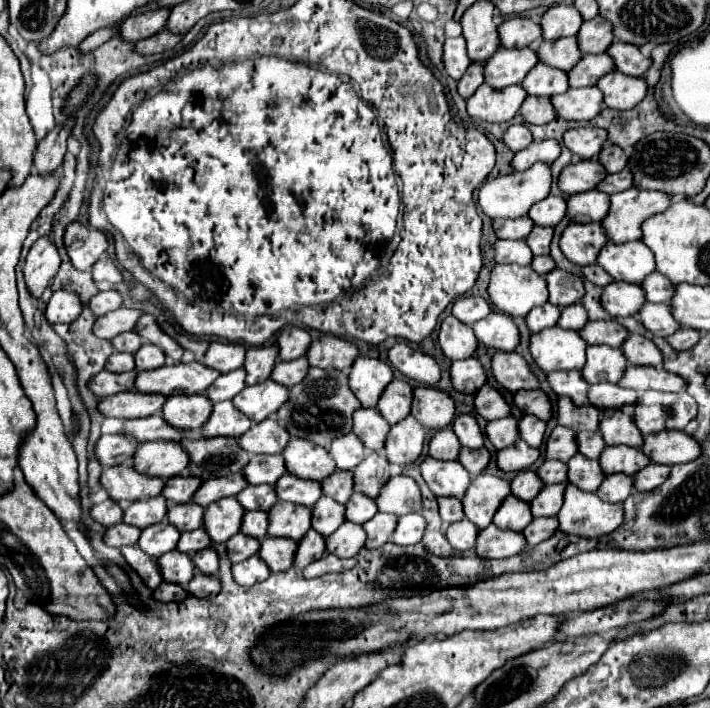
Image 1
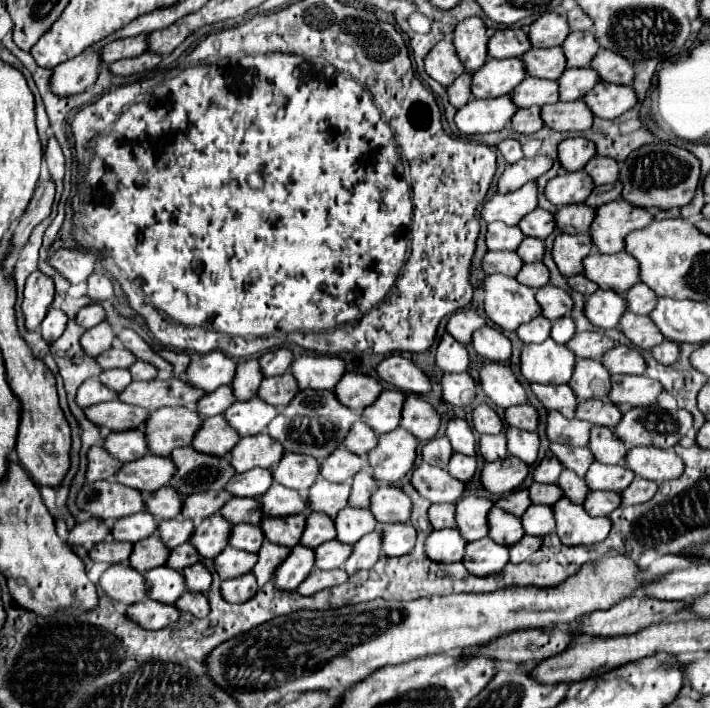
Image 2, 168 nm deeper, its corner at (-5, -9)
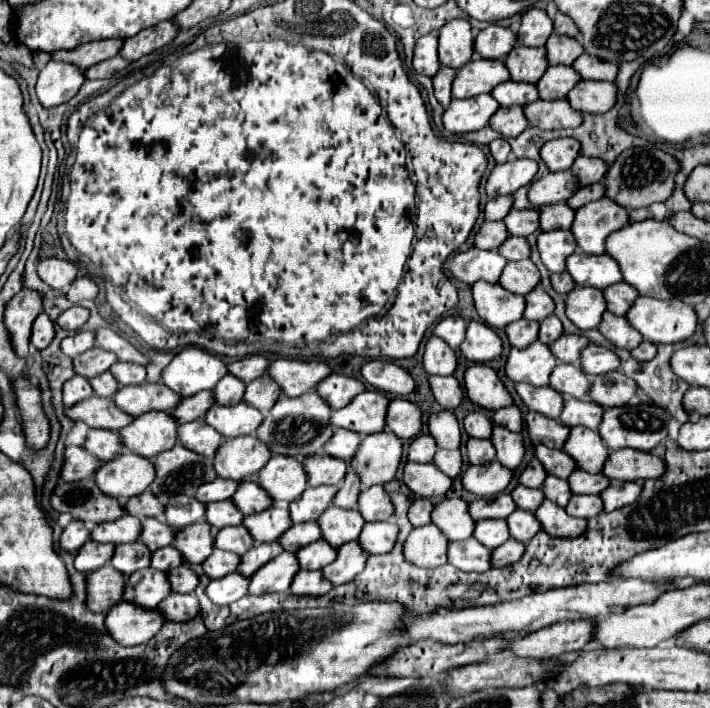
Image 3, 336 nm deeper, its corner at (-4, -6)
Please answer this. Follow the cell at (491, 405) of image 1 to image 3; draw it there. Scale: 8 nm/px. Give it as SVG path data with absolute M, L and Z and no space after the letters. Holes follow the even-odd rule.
M479 410L467 414L463 420L463 426L465 426L465 432L473 438L489 438L493 432L493 422Z

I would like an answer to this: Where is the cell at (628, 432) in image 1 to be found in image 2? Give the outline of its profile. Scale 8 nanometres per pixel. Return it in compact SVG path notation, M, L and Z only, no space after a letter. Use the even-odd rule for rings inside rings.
M592 427L590 431L590 443L588 443L594 461L604 465L618 465L626 457L626 447L620 439L614 437L612 429L608 427Z

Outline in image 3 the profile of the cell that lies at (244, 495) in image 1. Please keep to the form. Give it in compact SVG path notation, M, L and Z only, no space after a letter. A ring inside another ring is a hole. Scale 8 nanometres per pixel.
M221 500L219 504L207 504L207 522L213 528L241 526L245 514L235 506L233 500Z

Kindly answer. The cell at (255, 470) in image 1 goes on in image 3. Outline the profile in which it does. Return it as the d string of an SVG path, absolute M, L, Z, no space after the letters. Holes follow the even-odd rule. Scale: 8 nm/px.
M215 478L213 482L209 484L203 484L195 498L203 504L209 504L209 502L219 502L219 500L227 500L235 494L235 488L239 486L237 480L227 480L227 478Z

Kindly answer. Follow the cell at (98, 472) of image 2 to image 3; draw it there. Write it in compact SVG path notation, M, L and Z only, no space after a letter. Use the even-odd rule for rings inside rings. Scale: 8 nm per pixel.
M67 446L61 480L75 482L75 480L89 478L97 472L99 466L101 466L101 460L95 458L93 454L89 454L83 446Z

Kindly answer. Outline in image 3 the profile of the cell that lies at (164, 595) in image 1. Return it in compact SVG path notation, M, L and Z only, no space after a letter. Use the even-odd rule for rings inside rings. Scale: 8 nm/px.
M119 602L107 612L107 628L119 644L137 646L149 642L165 624L157 608L143 608L133 602Z

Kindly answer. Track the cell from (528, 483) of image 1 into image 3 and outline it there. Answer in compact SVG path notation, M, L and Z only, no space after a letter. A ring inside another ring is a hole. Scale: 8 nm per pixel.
M501 492L499 496L493 496L493 498L479 498L479 500L471 502L471 506L469 506L469 512L471 512L471 516L475 516L475 520L507 518L515 510L517 510L517 504L505 492Z

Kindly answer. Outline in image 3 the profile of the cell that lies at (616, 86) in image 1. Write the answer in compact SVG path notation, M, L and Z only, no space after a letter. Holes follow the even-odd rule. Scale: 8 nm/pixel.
M581 80L567 98L571 106L583 114L603 114L615 106L617 86L613 82Z

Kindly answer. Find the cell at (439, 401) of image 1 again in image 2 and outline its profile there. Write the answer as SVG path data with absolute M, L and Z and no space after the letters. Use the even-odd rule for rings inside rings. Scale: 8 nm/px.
M406 395L400 427L410 431L416 437L416 441L426 443L436 435L440 427L440 415L434 411L434 407L428 401L416 395Z

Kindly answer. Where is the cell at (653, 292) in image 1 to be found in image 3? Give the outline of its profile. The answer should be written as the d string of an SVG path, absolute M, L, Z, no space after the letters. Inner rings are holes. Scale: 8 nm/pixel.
M625 282L605 288L603 294L607 300L607 310L617 316L625 316L625 312L631 308L633 300L637 300L637 296L639 296L639 292L631 284L625 284Z

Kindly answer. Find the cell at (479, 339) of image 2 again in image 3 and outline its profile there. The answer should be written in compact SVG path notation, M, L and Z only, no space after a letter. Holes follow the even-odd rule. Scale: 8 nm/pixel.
M469 322L467 336L461 344L461 354L473 362L489 362L503 352L503 342L485 322Z

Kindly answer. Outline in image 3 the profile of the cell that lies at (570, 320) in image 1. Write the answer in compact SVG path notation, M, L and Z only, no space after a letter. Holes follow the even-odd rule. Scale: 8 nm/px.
M555 314L547 316L547 320L541 322L539 340L541 340L543 344L553 344L561 334L563 334L563 324L561 324L561 320L559 320Z

